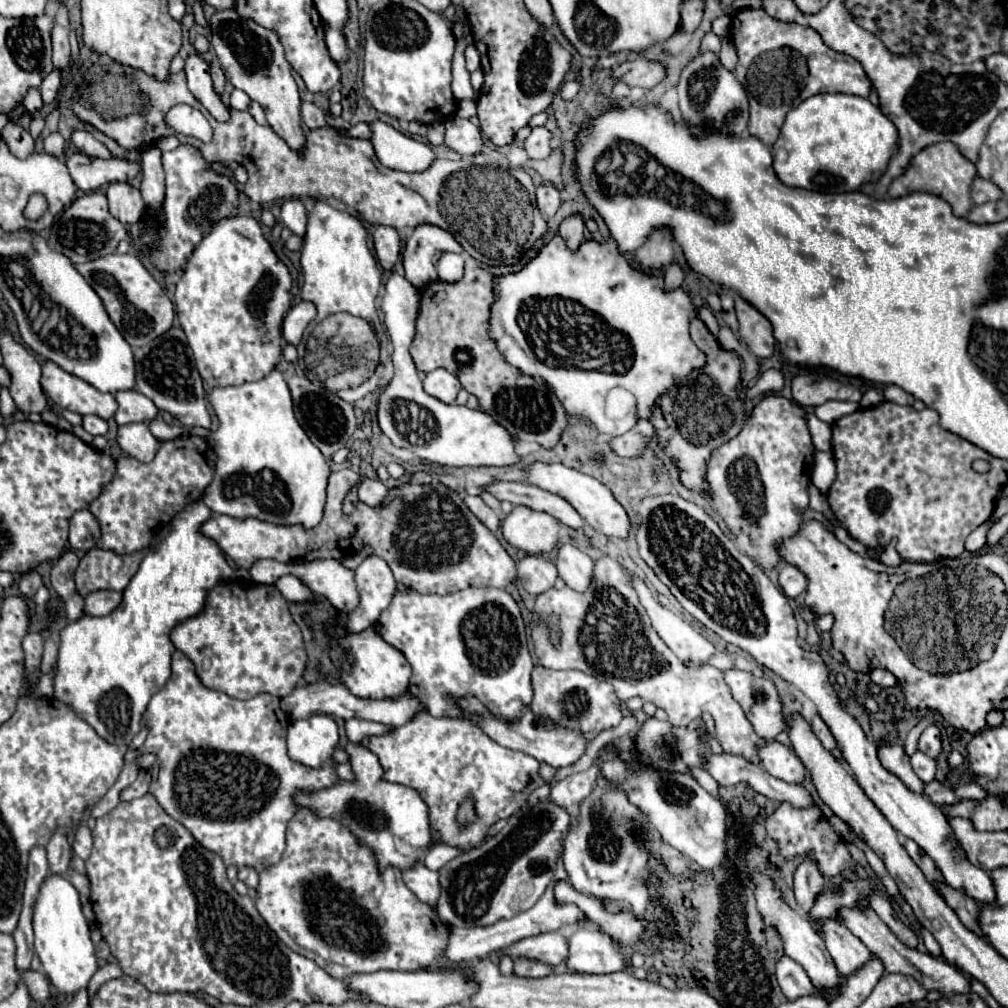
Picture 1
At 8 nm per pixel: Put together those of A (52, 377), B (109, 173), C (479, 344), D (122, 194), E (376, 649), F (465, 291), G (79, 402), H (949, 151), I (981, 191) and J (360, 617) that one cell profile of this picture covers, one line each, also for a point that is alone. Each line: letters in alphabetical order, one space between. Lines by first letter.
A G
B
C F
D
E
H
I
J

